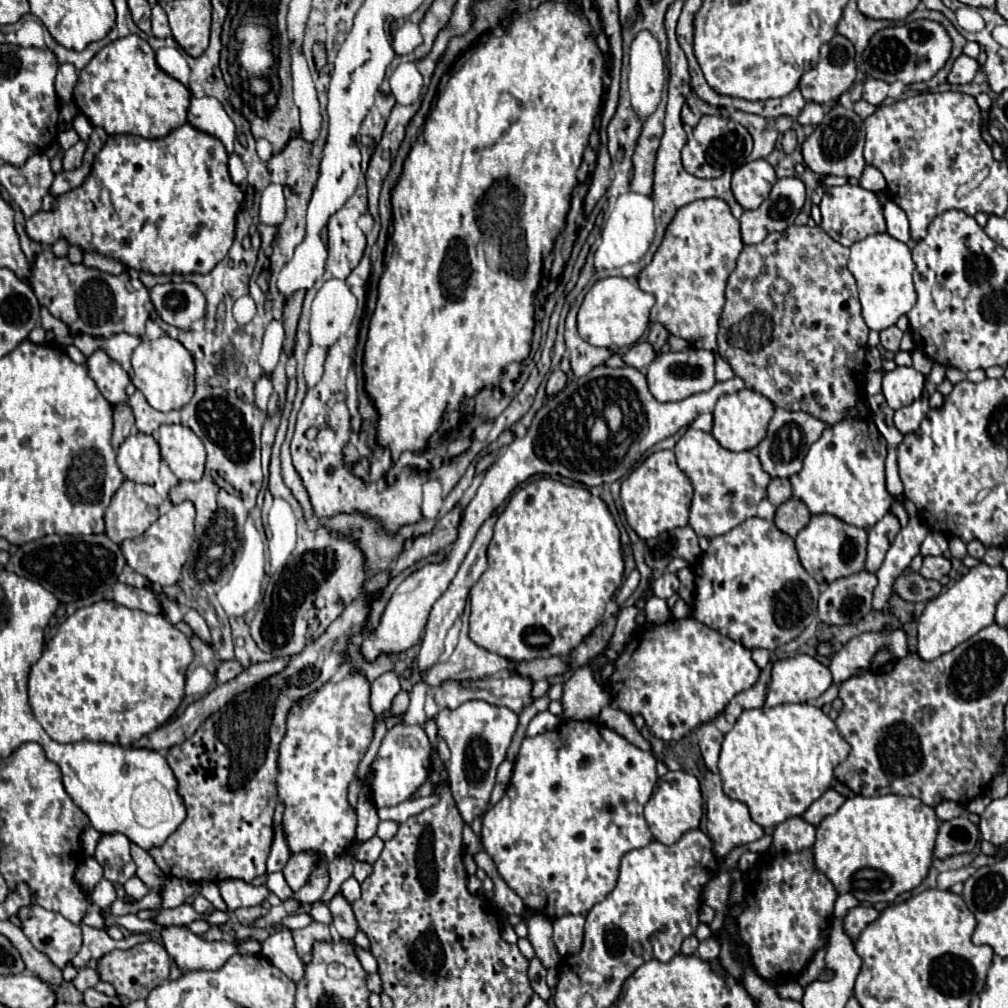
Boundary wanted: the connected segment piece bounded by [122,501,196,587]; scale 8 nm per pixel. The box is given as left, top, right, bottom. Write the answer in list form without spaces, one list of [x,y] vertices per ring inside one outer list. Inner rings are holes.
[[[184,501],[180,505],[174,505],[172,511],[160,515],[160,519],[156,523],[152,523],[146,529],[146,533],[142,533],[136,539],[124,541],[122,553],[128,561],[128,565],[136,573],[148,577],[152,583],[158,583],[162,587],[178,583],[180,571],[188,559],[188,551],[190,551],[192,541],[194,541],[194,515],[196,515],[194,504],[190,501]]]

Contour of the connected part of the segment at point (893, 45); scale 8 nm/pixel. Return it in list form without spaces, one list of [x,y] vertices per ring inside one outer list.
[[[920,19],[920,21],[904,23],[902,27],[886,27],[878,31],[862,53],[862,65],[864,65],[864,73],[872,79],[880,79],[886,83],[902,81],[910,85],[932,79],[944,67],[946,59],[950,57],[950,49],[952,49],[952,41],[946,29],[936,21]]]

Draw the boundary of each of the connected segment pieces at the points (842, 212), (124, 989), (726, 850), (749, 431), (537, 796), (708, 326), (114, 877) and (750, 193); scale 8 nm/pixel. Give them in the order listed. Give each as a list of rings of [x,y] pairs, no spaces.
[[[842,185],[842,187],[826,187],[826,193],[820,203],[822,223],[820,227],[840,245],[850,247],[856,241],[862,241],[868,235],[884,233],[886,223],[882,215],[882,205],[872,191],[866,191],[858,185]]]
[[[156,941],[140,943],[128,951],[112,951],[108,955],[104,955],[98,963],[100,963],[98,971],[100,971],[102,981],[112,983],[116,987],[118,997],[122,997],[126,1001],[144,999],[154,987],[158,987],[162,981],[166,981],[168,973],[170,973],[170,955]]]
[[[706,773],[706,787],[708,787],[708,799],[706,799],[706,827],[708,837],[712,839],[712,849],[718,859],[726,859],[732,851],[732,847],[742,847],[748,843],[758,841],[764,835],[764,829],[756,825],[748,813],[748,807],[742,801],[734,801],[722,791],[720,777],[714,773]]]
[[[742,389],[732,395],[722,395],[714,407],[712,435],[722,447],[726,447],[730,451],[748,451],[764,439],[766,427],[768,427],[768,421],[772,419],[772,415],[774,415],[774,405],[764,395],[760,395],[752,389]]]
[[[566,721],[560,723],[556,729],[540,733],[536,737],[526,737],[522,741],[522,747],[514,759],[514,773],[512,779],[508,783],[506,795],[492,807],[492,811],[488,811],[484,815],[482,821],[482,841],[486,847],[486,853],[490,851],[490,857],[494,859],[498,873],[502,875],[502,879],[508,883],[510,889],[514,889],[522,899],[524,905],[530,909],[536,909],[538,913],[546,915],[548,919],[556,919],[562,915],[586,915],[598,901],[602,901],[616,885],[618,879],[618,871],[620,871],[620,861],[622,857],[632,851],[632,849],[640,849],[646,847],[652,841],[652,833],[648,829],[648,823],[644,819],[644,805],[648,803],[654,785],[656,785],[658,777],[656,777],[656,759],[650,751],[640,751],[634,745],[630,745],[626,739],[622,739],[620,735],[616,735],[612,729],[602,727],[598,723],[588,723],[588,721]]]
[[[700,199],[686,207],[682,207],[672,223],[668,225],[666,237],[658,247],[652,263],[644,267],[638,277],[638,285],[642,291],[652,293],[656,297],[656,305],[652,307],[650,321],[662,323],[670,335],[678,335],[686,339],[696,349],[710,349],[716,351],[716,333],[718,333],[718,319],[724,307],[724,289],[730,273],[736,267],[736,259],[742,251],[744,243],[740,239],[740,221],[730,213],[730,207],[722,199]]]
[[[102,835],[94,859],[104,867],[104,877],[112,883],[124,885],[136,875],[136,863],[130,855],[130,841],[124,835]]]
[[[758,159],[734,171],[732,193],[744,209],[756,209],[772,191],[772,183],[776,183],[774,167],[766,159]]]

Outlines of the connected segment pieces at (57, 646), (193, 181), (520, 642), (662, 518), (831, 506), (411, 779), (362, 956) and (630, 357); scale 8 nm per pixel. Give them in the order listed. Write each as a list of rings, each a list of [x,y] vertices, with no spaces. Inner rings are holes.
[[[98,601],[78,609],[48,641],[42,657],[32,665],[28,679],[28,697],[34,717],[46,733],[58,743],[76,743],[82,739],[132,745],[154,729],[162,727],[178,709],[184,697],[186,669],[192,661],[192,647],[162,615],[150,615],[140,609],[128,609],[112,601]]]
[[[184,123],[182,127],[178,127],[176,131],[172,131],[170,135],[166,135],[162,139],[144,139],[138,135],[110,135],[108,141],[104,143],[104,147],[98,151],[94,165],[92,165],[88,177],[84,179],[84,183],[80,187],[56,197],[50,211],[38,211],[36,215],[28,217],[24,227],[26,227],[28,237],[36,243],[50,247],[50,245],[54,245],[54,241],[66,239],[68,245],[78,245],[84,253],[100,251],[100,255],[120,259],[120,263],[124,263],[124,267],[128,267],[128,269],[136,269],[136,271],[152,273],[152,275],[188,275],[188,273],[206,275],[224,259],[224,255],[232,247],[232,239],[234,239],[234,231],[236,231],[236,211],[240,209],[242,201],[244,201],[244,193],[240,191],[240,187],[236,183],[232,183],[230,173],[228,173],[228,153],[224,149],[224,145],[216,137],[198,131],[190,123]]]
[[[542,477],[536,481],[526,483],[522,489],[518,489],[506,509],[502,511],[502,515],[498,517],[496,525],[494,525],[494,537],[492,537],[492,545],[488,549],[488,569],[482,573],[480,581],[472,587],[470,591],[470,603],[472,603],[472,615],[470,615],[470,639],[492,651],[498,653],[510,661],[530,661],[534,657],[544,657],[544,653],[548,655],[564,655],[570,653],[576,645],[580,645],[584,641],[584,637],[590,635],[590,631],[600,623],[604,611],[606,611],[606,601],[610,601],[616,594],[618,587],[623,582],[624,559],[622,546],[620,542],[620,532],[606,503],[600,497],[592,495],[587,488],[583,486],[565,485],[560,481],[554,481],[550,477]]]
[[[656,451],[646,457],[628,479],[622,481],[622,507],[626,513],[628,525],[638,533],[640,539],[656,537],[674,527],[688,525],[688,511],[692,503],[694,487],[690,479],[680,471],[674,451]]]
[[[846,417],[836,427],[824,431],[810,447],[802,471],[790,477],[794,497],[800,499],[812,515],[828,513],[848,525],[870,529],[892,505],[892,495],[886,489],[884,477],[886,449],[888,445],[874,421]]]
[[[404,723],[394,725],[386,731],[380,751],[370,763],[364,777],[358,777],[360,787],[368,789],[368,801],[378,809],[392,807],[406,801],[428,777],[430,773],[430,743],[422,727],[404,727]]]
[[[360,947],[356,949],[356,953],[358,953],[358,959],[360,959],[362,967],[364,967],[364,969],[366,969],[370,975],[378,973],[378,963],[376,963],[376,959],[374,959],[374,955],[372,955],[372,953],[368,953],[368,951],[362,951]]]
[[[640,339],[638,343],[634,343],[634,345],[624,353],[626,365],[636,367],[636,369],[644,369],[646,365],[652,363],[654,357],[656,357],[656,351],[654,351],[652,343],[648,343],[646,339]]]

